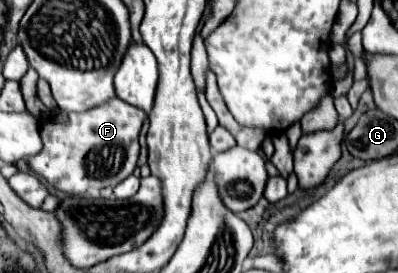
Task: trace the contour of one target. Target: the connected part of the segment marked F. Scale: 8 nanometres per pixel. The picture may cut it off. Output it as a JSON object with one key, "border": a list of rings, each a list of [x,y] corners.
{"border":[[[114,97],[108,101],[108,105],[90,109],[90,113],[70,113],[66,121],[60,121],[56,117],[44,119],[40,125],[40,137],[42,137],[42,151],[36,155],[26,157],[28,169],[38,175],[40,179],[46,179],[50,187],[64,191],[64,193],[86,193],[92,187],[116,187],[120,181],[124,181],[128,175],[132,175],[136,161],[138,161],[138,133],[146,119],[146,113],[120,101]]]}

